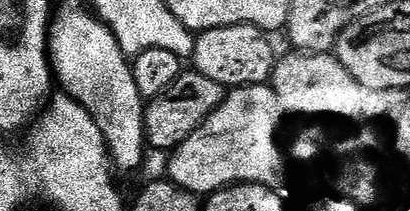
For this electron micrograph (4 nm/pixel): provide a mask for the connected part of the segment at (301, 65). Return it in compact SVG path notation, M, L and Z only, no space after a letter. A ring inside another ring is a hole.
M290 51L287 57L279 56L274 63L274 74L268 82L276 95L276 103L287 118L315 117L318 121L350 121L362 112L364 90L356 79L338 61L337 56L330 53L303 53Z

